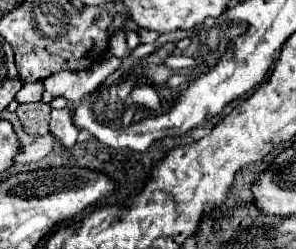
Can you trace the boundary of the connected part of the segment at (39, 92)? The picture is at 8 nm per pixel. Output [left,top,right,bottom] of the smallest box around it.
[16,83,44,103]

